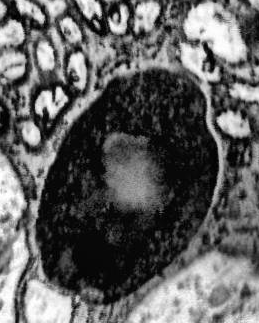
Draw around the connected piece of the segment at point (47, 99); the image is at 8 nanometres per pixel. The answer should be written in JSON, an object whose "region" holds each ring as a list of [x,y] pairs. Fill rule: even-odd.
{"region":[[[49,85],[43,87],[33,103],[33,111],[37,115],[37,119],[43,121],[43,129],[51,131],[51,127],[55,125],[55,121],[59,119],[59,115],[65,111],[65,107],[71,103],[71,95],[65,87],[61,85]]]}

